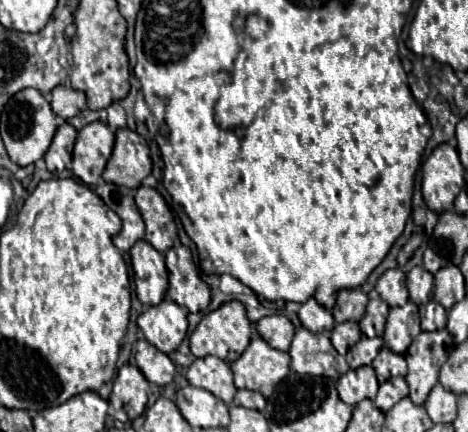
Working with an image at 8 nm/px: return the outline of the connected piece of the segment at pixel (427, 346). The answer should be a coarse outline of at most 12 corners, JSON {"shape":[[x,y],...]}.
{"shape":[[420,332],[408,352],[410,400],[424,404],[448,360],[444,332]]}

